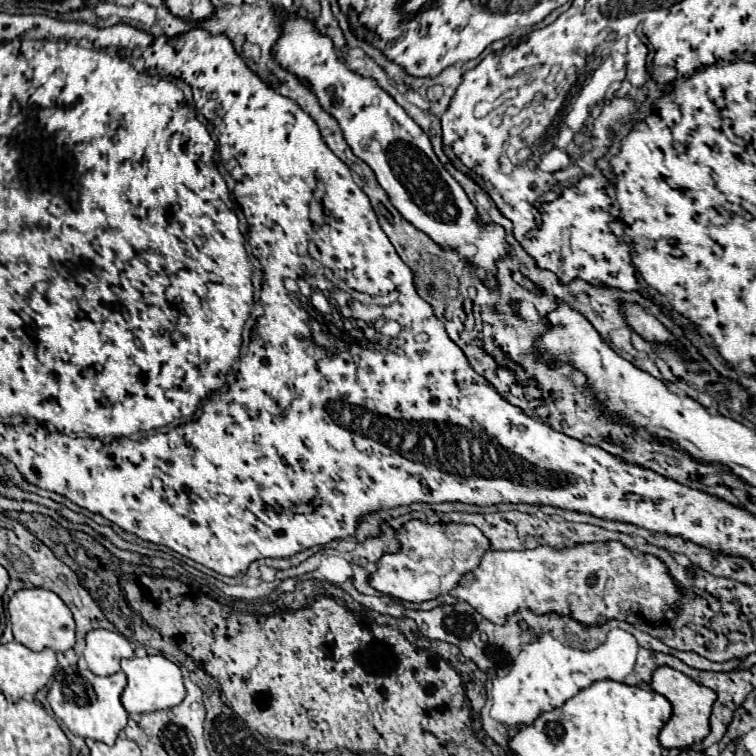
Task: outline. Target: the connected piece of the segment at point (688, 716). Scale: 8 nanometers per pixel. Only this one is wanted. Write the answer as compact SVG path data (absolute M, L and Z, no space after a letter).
M668 665L656 667L654 673L652 673L652 681L648 685L656 693L668 697L668 701L672 703L672 717L668 719L668 723L660 731L660 743L662 743L662 747L666 747L666 749L672 749L672 747L684 749L684 747L690 747L696 741L702 741L710 733L708 717L710 717L712 703L716 699L716 695L714 695L712 689L708 689L704 685L698 685L694 679L686 677L684 673L672 669Z

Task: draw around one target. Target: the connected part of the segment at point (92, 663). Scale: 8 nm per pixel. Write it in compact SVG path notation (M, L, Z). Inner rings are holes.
M108 629L88 631L84 659L94 675L118 673L122 657L134 657L134 647L124 635Z

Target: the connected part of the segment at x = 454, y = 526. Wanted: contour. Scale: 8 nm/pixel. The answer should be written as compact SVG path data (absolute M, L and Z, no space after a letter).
M410 519L396 529L400 549L396 553L384 553L374 565L376 571L368 575L368 583L394 599L422 603L454 589L466 571L478 567L480 557L490 549L488 539L474 525L462 523L426 523Z

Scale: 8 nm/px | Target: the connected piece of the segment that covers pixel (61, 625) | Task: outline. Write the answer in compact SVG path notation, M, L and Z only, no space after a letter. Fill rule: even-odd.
M32 587L32 589L20 589L14 593L14 597L8 603L10 623L14 639L22 645L26 645L32 651L42 651L44 647L50 647L54 651L68 651L74 645L74 619L70 615L70 609L66 603L48 589Z

